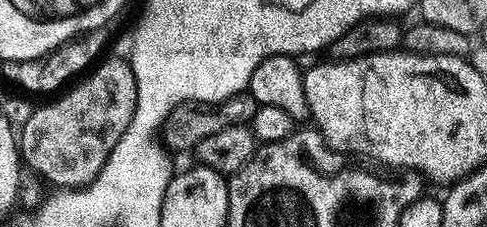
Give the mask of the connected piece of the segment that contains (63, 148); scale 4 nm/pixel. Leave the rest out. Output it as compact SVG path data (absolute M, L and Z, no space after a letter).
M103 58L89 74L79 78L69 89L46 101L51 103L46 103L43 107L35 106L27 123L20 127L21 162L31 167L47 184L55 183L55 188L73 189L91 183L100 173L100 169L104 169L112 149L116 149L116 141L124 137L124 129L128 129L132 113L136 113L136 77L129 62L125 58L105 59Z

